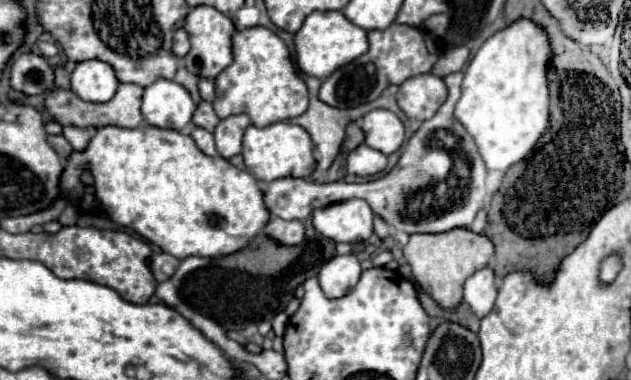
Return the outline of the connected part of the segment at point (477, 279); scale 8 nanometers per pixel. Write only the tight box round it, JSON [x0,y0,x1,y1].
[463,267,497,319]

